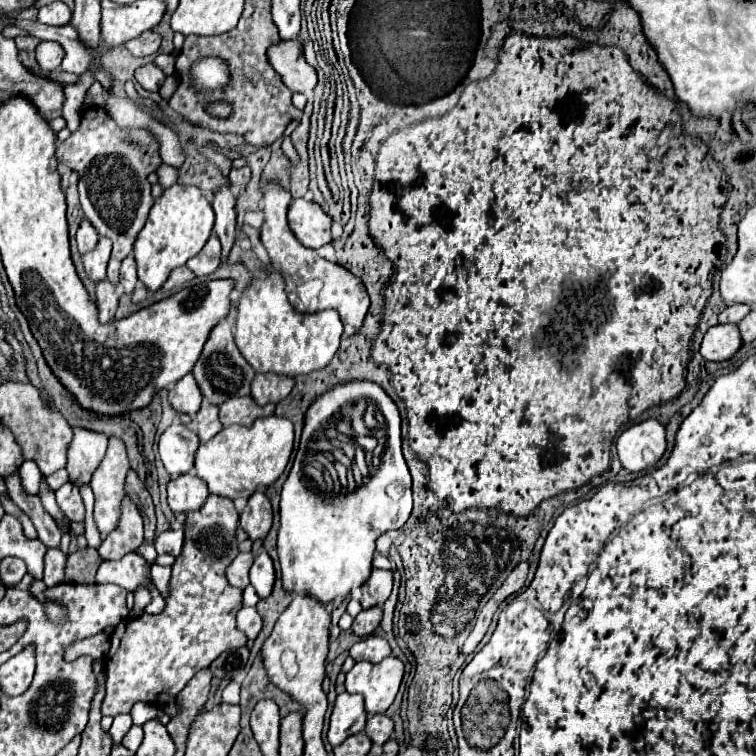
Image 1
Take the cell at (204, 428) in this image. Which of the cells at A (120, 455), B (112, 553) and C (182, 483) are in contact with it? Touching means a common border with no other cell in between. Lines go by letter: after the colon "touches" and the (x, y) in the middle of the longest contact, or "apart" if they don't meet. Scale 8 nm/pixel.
A: apart
B: apart
C: apart

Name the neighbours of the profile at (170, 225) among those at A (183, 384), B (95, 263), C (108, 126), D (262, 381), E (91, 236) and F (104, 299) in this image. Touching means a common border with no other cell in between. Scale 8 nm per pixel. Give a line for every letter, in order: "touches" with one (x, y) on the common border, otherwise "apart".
A: apart
B: touches (106, 268)
C: touches (137, 235)
D: apart
E: apart
F: touches (111, 283)

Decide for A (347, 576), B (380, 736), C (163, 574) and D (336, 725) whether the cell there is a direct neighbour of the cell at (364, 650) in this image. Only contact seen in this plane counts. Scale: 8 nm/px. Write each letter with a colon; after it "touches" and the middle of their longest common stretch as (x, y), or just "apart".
A: apart
B: apart
C: apart
D: apart

